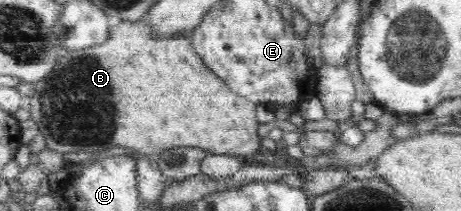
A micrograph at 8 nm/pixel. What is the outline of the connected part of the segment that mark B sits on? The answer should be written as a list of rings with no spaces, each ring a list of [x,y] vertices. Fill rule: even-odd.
[[[121,20],[110,27],[110,35],[104,43],[69,51],[62,63],[68,63],[68,71],[52,69],[48,77],[43,77],[44,81],[35,83],[29,109],[45,140],[45,147],[55,152],[93,153],[93,157],[97,157],[106,149],[126,147],[144,155],[158,156],[176,145],[176,148],[202,148],[207,154],[250,156],[260,149],[262,139],[258,136],[257,104],[235,94],[223,79],[204,65],[186,34],[154,37],[146,20]]]

